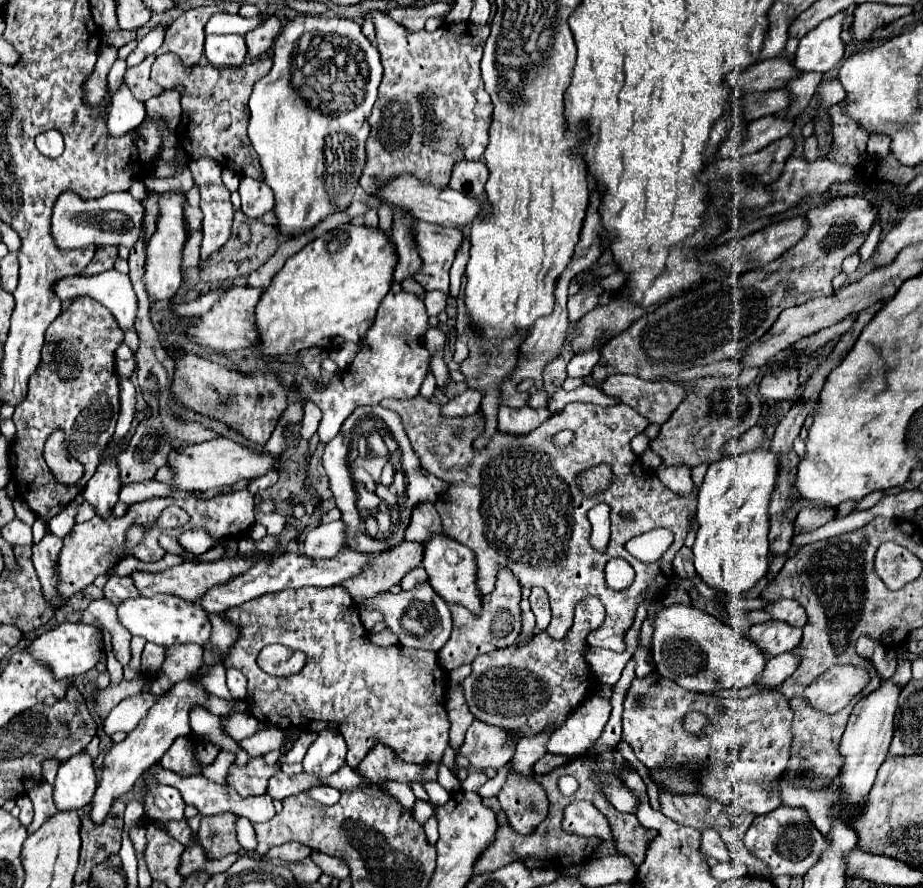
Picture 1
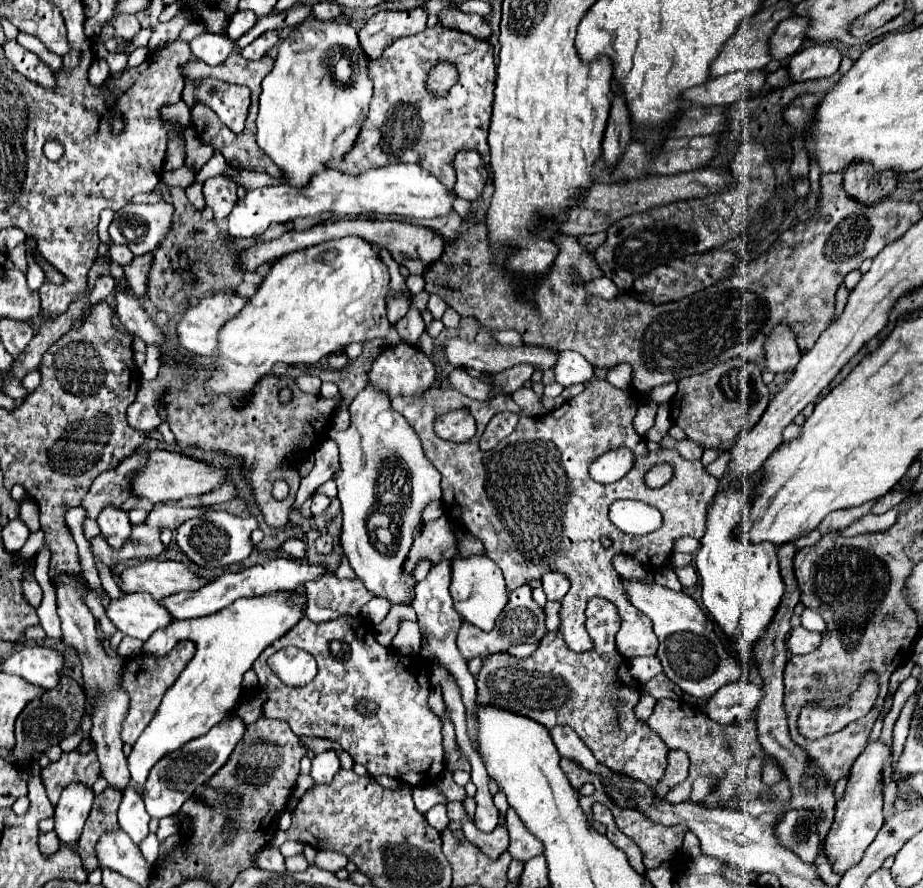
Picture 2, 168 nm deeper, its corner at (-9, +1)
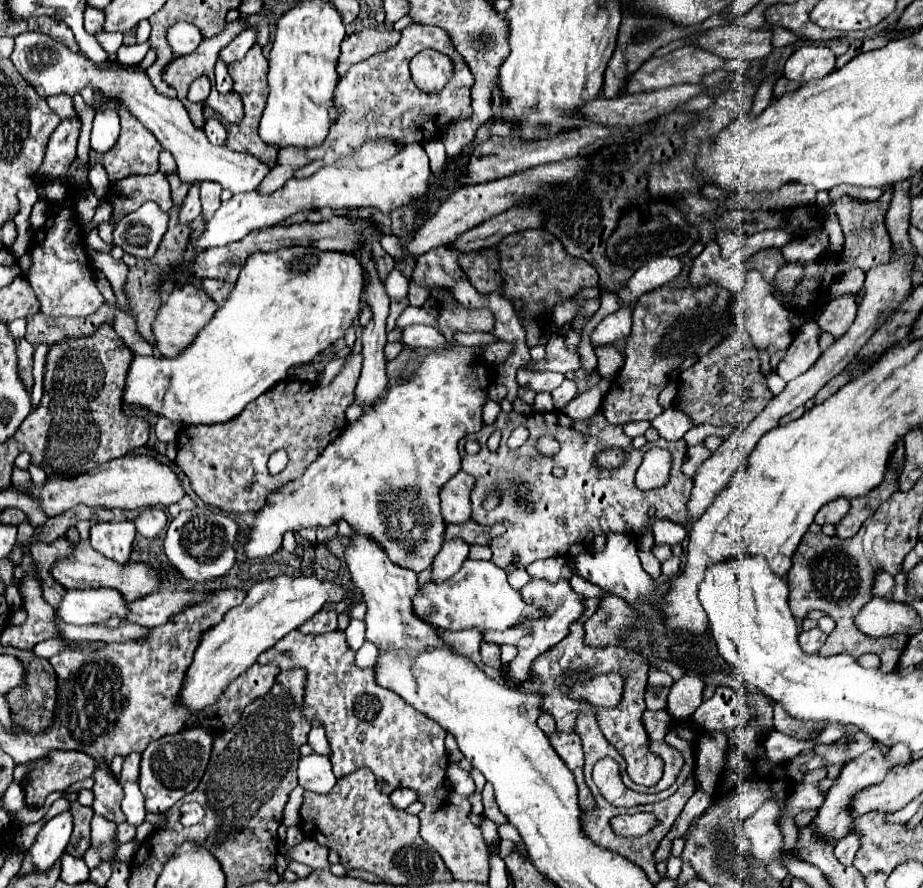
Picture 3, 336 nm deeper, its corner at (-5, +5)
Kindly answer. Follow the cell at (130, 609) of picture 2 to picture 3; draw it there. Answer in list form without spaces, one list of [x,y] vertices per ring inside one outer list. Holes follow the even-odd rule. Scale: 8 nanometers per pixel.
[[[70,588],[56,610],[56,616],[66,624],[104,624],[112,616],[126,622],[126,614],[126,600],[112,588]]]

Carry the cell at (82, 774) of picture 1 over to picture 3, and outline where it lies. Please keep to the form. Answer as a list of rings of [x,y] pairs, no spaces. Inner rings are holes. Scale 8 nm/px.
[[[68,810],[48,820],[28,850],[32,858],[32,868],[38,872],[50,870],[54,862],[62,856],[64,848],[68,846],[70,834],[72,834],[72,816]]]

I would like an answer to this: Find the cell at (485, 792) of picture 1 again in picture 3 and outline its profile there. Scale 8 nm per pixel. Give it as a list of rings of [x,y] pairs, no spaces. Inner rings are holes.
[[[450,762],[446,770],[446,777],[454,785],[454,791],[465,796],[475,792],[475,784],[468,771],[461,769],[456,763]]]

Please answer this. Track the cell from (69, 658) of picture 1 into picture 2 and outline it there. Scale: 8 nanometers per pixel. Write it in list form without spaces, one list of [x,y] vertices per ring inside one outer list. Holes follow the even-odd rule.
[[[24,644],[6,658],[2,670],[50,690],[54,684],[58,684],[58,676],[62,676],[64,664],[64,652],[46,644]]]

